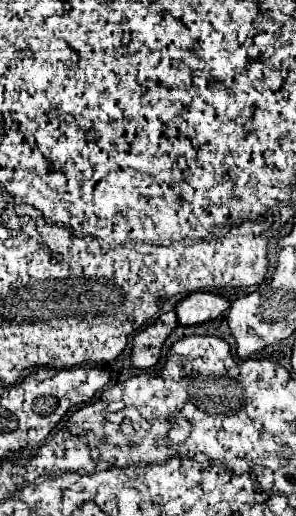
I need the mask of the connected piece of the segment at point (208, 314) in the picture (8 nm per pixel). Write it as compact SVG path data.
M190 293L176 305L180 325L198 325L216 319L230 307L230 301L218 293Z

